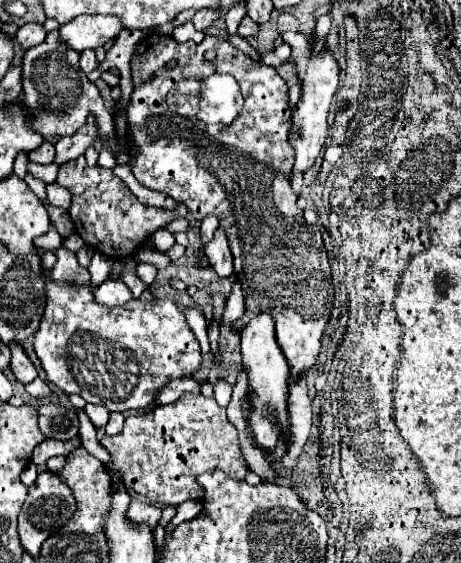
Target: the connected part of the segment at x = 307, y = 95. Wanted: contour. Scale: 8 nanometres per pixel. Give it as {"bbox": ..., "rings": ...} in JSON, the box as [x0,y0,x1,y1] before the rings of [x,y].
{"bbox":[281,33,339,173],"rings":[[[283,33],[281,37],[283,37],[285,43],[291,45],[297,75],[303,81],[301,101],[299,101],[297,109],[293,111],[293,123],[291,123],[291,135],[289,135],[289,141],[295,149],[293,171],[303,173],[315,163],[315,159],[319,157],[319,153],[325,145],[325,135],[327,135],[327,129],[329,129],[327,127],[327,113],[329,113],[331,99],[337,91],[337,85],[339,85],[339,65],[331,57],[329,51],[313,51],[313,39],[305,37],[303,33]]]}

